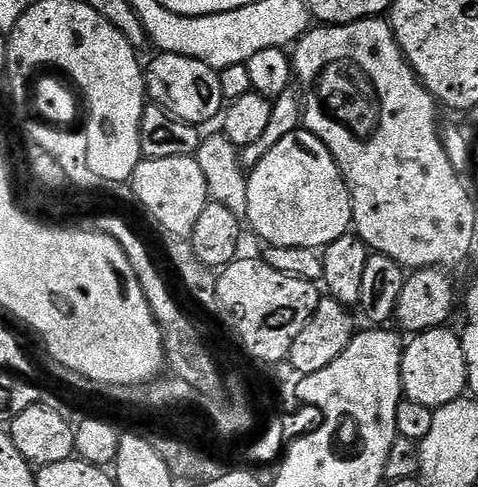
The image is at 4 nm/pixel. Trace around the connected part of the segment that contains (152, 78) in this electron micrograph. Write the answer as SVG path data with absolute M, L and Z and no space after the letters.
M179 53L157 54L151 65L145 66L146 92L149 100L156 105L163 105L172 115L188 123L202 127L205 121L217 118L224 109L224 98L220 91L219 70L204 64L195 57L185 57Z

